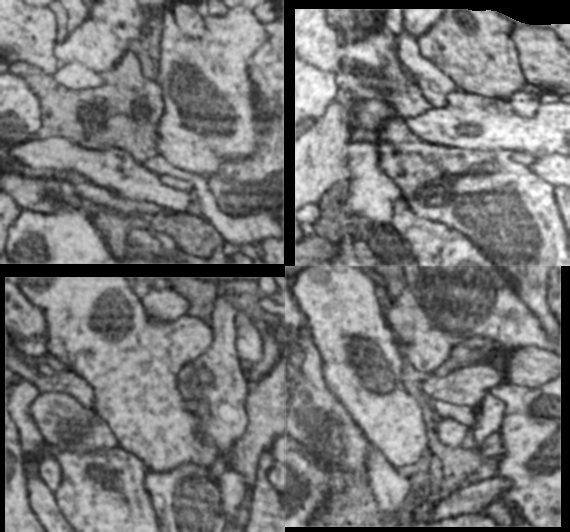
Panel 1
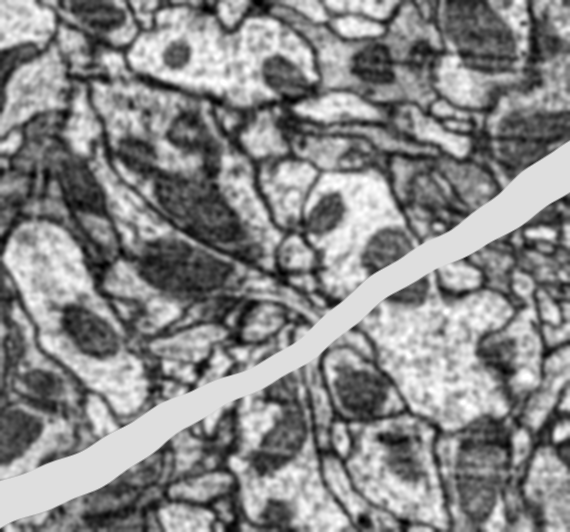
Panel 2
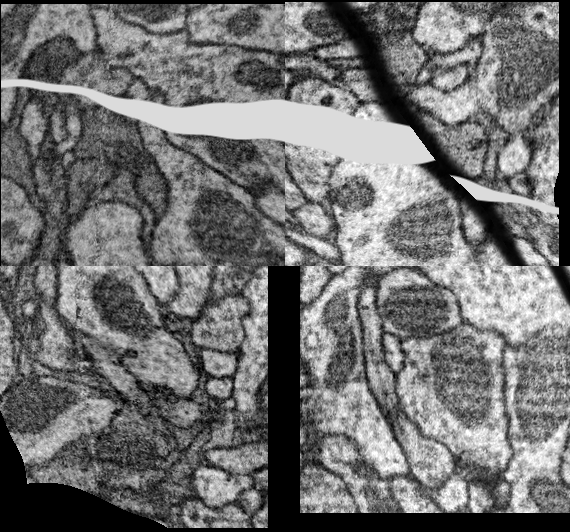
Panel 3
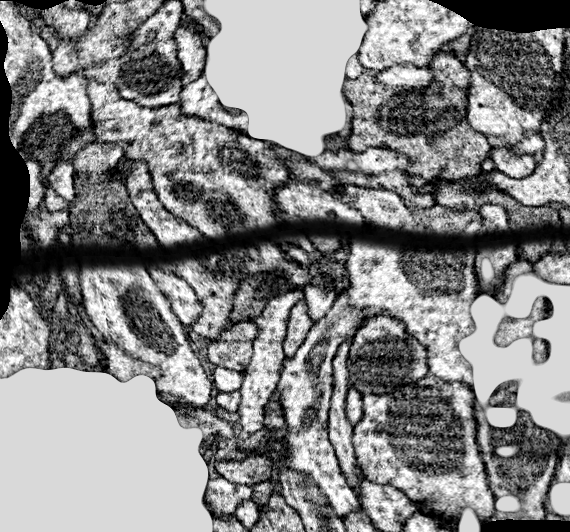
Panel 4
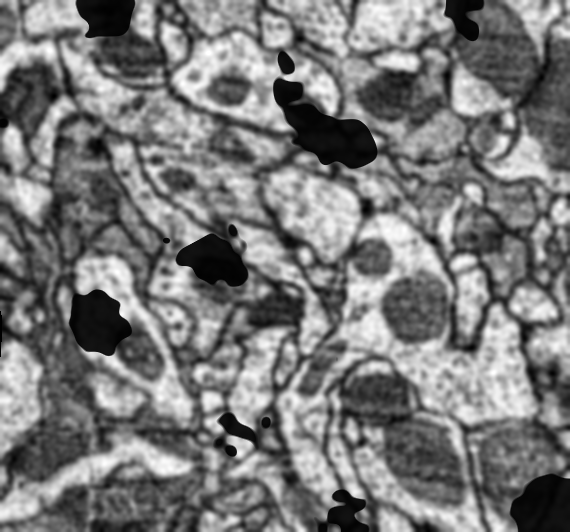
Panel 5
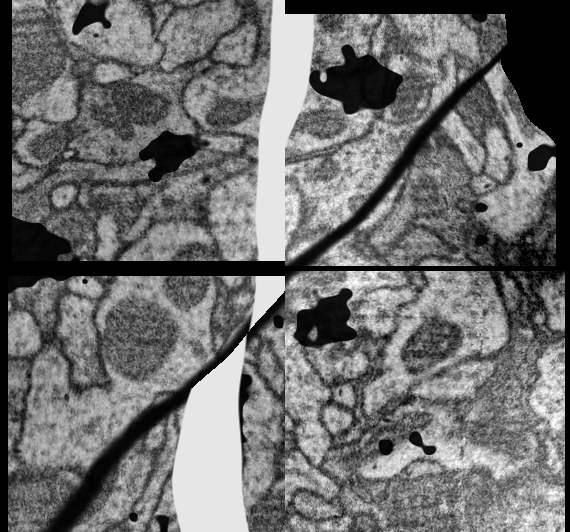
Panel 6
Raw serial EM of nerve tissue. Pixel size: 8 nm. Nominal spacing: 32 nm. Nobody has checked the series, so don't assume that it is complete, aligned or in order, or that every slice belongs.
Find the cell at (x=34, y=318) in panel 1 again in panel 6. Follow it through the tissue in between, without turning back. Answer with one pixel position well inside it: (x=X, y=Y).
(x=240, y=300)

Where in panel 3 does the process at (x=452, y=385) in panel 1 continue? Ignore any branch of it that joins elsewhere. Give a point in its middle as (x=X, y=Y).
(x=223, y=328)

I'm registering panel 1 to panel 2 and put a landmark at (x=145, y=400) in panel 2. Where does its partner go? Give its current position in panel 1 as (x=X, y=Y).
(x=425, y=446)

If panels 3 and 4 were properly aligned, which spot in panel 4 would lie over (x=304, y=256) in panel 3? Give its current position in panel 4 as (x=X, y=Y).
(x=314, y=278)

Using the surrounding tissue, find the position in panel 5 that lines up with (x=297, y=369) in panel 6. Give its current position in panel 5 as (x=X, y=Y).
(x=251, y=373)

